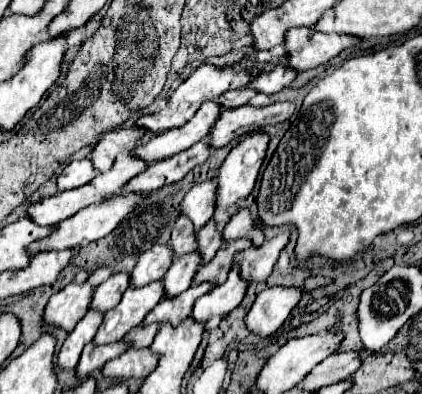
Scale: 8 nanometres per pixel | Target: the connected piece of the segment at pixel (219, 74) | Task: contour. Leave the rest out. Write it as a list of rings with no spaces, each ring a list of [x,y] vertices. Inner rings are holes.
[[[244,60],[242,66],[244,66],[244,68],[242,68],[240,72],[234,72],[232,66],[216,68],[216,66],[210,66],[210,64],[202,64],[198,70],[192,72],[192,76],[190,76],[186,82],[182,82],[182,84],[172,92],[168,104],[166,104],[160,112],[140,116],[140,118],[136,120],[136,126],[138,126],[138,128],[144,128],[146,132],[152,132],[152,134],[162,134],[162,132],[166,132],[166,130],[180,128],[180,126],[184,126],[184,124],[192,118],[192,114],[194,114],[194,112],[200,108],[200,104],[204,104],[206,100],[214,100],[214,98],[218,98],[218,96],[220,96],[222,92],[226,92],[226,90],[244,88],[258,72],[272,68],[272,66],[268,66],[268,64],[258,66],[254,60]]]

